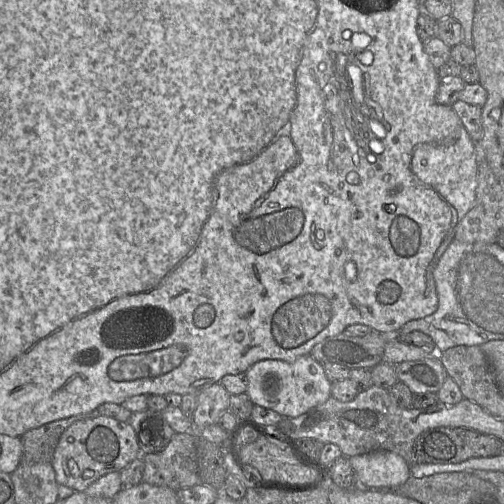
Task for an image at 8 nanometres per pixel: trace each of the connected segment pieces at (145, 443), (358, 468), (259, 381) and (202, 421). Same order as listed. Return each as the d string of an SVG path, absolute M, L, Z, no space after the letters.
M150 409L132 412L128 420L136 433L142 455L161 451L176 433L161 412Z
M378 450L349 458L360 487L372 490L392 490L410 477L410 465L391 451Z
M310 355L297 358L293 362L262 360L253 364L245 375L248 387L245 394L257 406L273 410L283 418L296 418L321 405L331 397L331 382L324 366Z
M220 382L214 383L197 395L197 407L192 417L195 428L217 423L219 417L229 410L230 394Z

